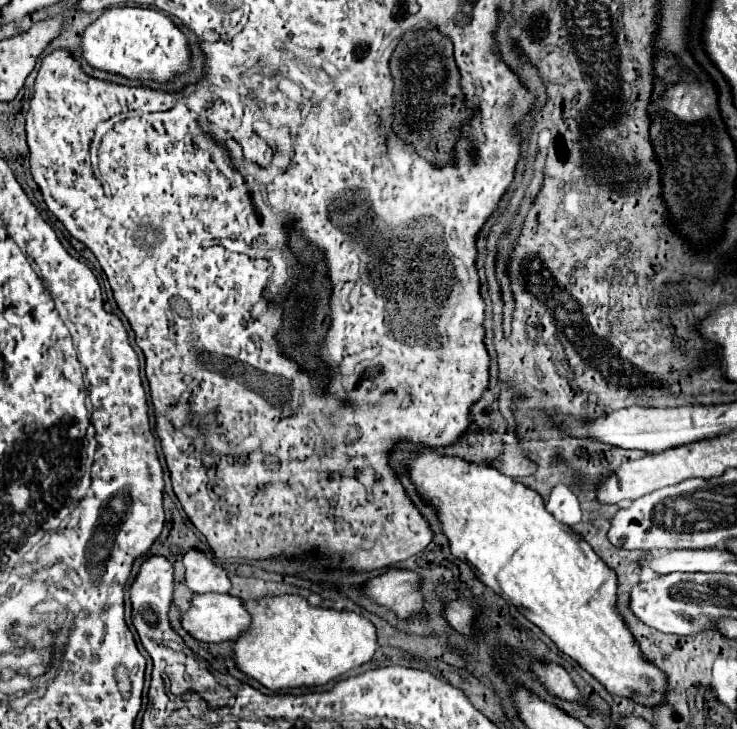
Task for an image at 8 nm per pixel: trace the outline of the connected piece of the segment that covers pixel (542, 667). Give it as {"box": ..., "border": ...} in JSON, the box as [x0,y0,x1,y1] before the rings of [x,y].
{"box":[533,664,583,700],"border":[[[533,664],[533,670],[539,674],[541,682],[549,690],[549,694],[559,696],[563,700],[583,700],[573,680],[565,672],[563,666],[557,664]]]}

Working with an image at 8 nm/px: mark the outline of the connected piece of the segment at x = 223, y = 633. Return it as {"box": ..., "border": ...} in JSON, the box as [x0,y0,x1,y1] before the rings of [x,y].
{"box":[183,594,251,642],"border":[[[195,594],[191,600],[191,610],[183,618],[183,628],[191,632],[193,638],[203,642],[225,642],[235,640],[249,632],[251,628],[251,614],[247,612],[241,598],[231,594]]]}

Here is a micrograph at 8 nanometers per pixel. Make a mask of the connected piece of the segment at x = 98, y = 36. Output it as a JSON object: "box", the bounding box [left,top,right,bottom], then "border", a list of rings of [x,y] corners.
{"box":[83,6,189,82],"border":[[[141,6],[107,8],[83,32],[83,56],[101,70],[123,74],[135,80],[167,82],[189,66],[189,46],[185,34],[159,10]]]}

